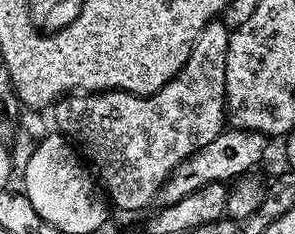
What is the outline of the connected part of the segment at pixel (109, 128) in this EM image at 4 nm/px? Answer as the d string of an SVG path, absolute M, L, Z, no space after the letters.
M216 20L205 24L189 52L189 60L157 92L130 94L124 90L76 92L59 99L53 107L54 129L76 147L84 163L93 171L110 205L119 210L143 210L159 197L161 184L193 152L205 148L225 129L227 97L225 96L225 64L229 52L231 30Z

